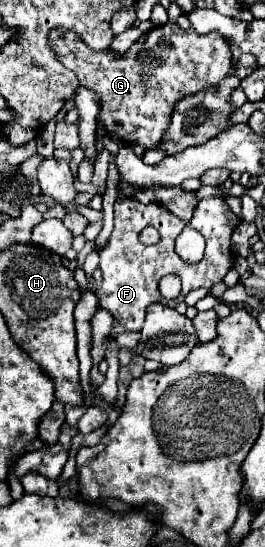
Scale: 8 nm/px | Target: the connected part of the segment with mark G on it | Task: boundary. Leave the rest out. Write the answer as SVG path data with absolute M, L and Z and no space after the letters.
M170 20L164 26L152 28L150 34L140 36L124 54L114 50L94 52L80 40L80 36L58 28L50 32L50 42L60 62L76 72L80 86L98 92L98 124L108 134L118 134L116 138L140 144L146 150L162 144L162 136L170 126L170 112L174 112L174 104L178 104L182 96L190 96L202 88L210 88L210 84L218 84L218 80L230 72L232 64L230 46L220 34L212 32L202 36L192 28L182 30Z

